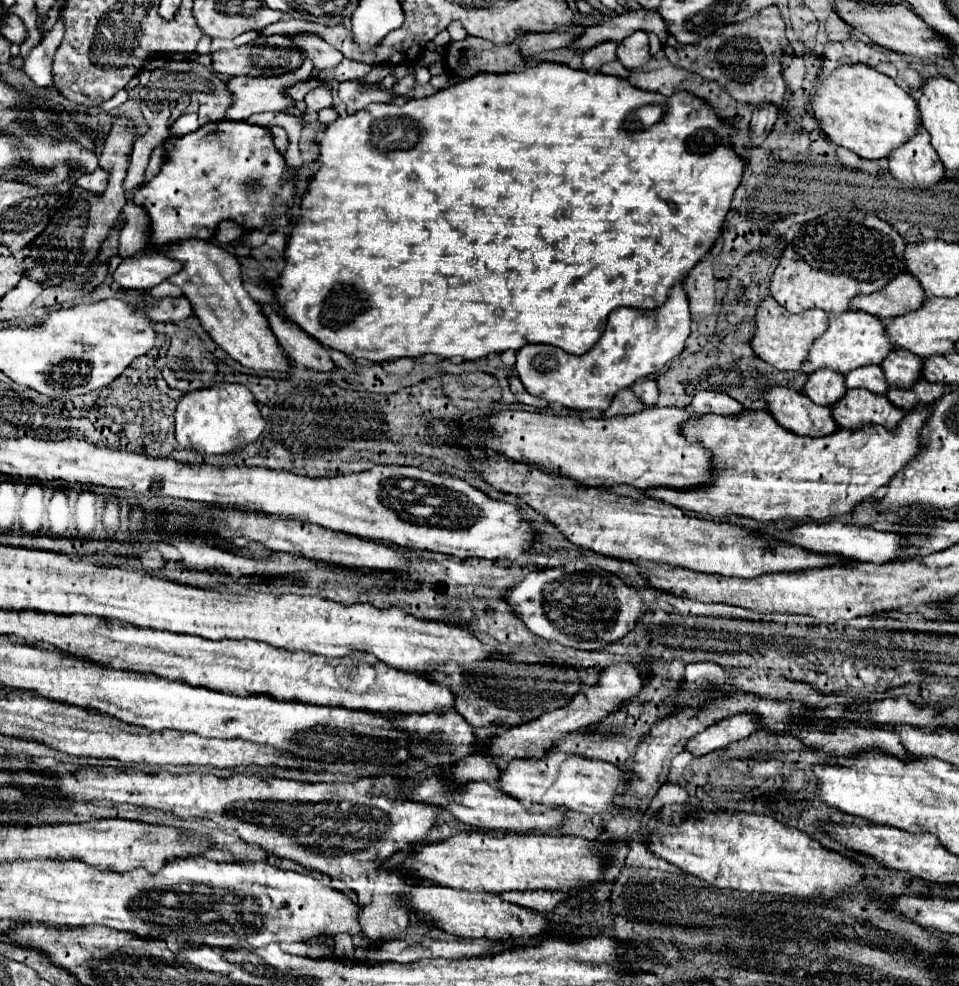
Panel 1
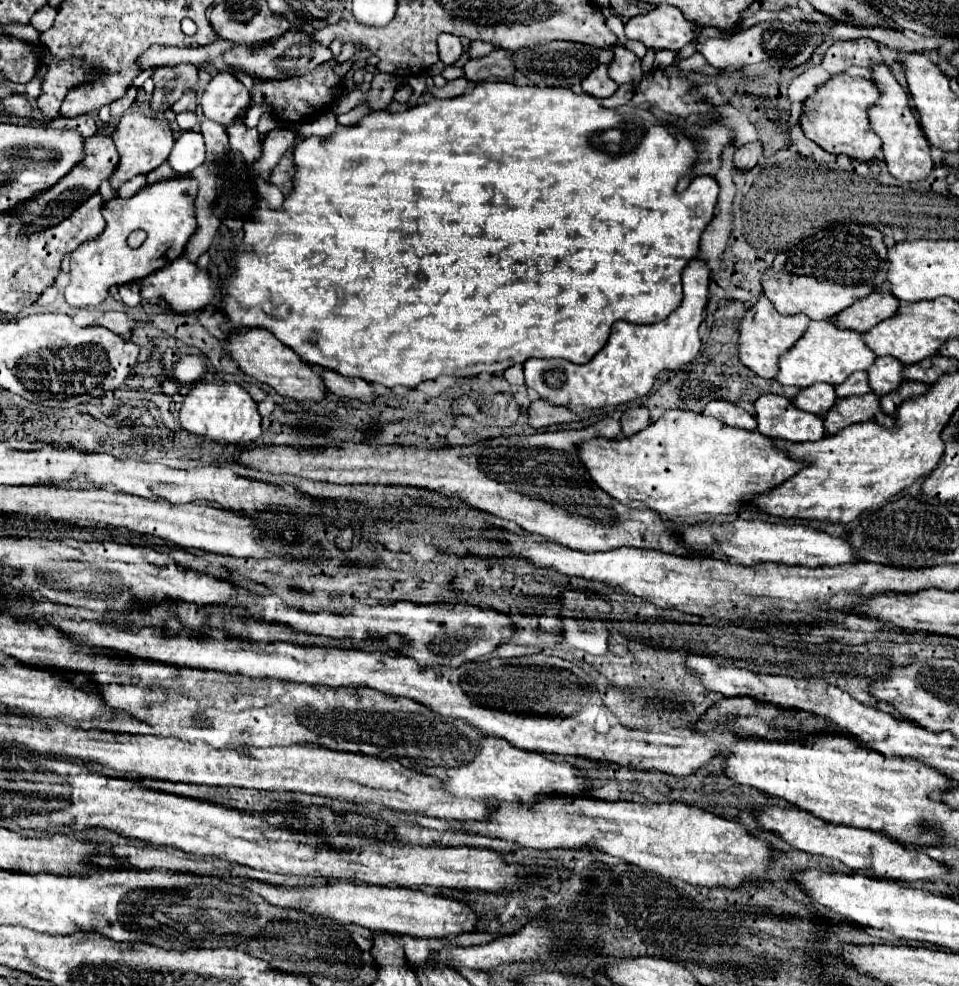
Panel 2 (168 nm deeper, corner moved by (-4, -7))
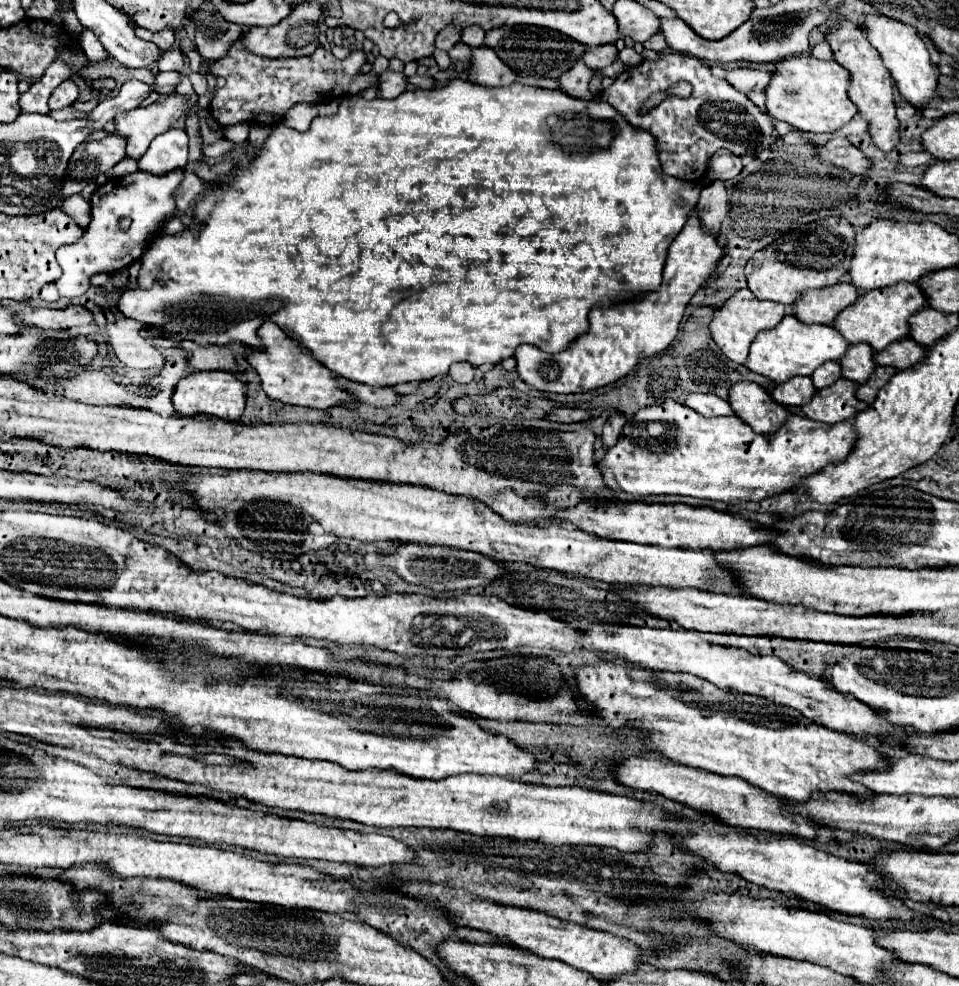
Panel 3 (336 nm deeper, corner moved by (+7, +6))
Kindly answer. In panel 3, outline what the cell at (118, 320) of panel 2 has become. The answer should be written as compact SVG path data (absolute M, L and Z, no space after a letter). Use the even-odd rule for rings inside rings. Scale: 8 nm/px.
M69 304L59 310L47 310L47 308L25 310L23 320L27 320L27 324L37 324L39 328L75 328L93 324L95 316L85 306Z

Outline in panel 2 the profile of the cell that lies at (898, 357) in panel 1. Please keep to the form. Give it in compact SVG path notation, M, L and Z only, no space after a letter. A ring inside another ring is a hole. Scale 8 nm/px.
M876 357L866 375L872 393L882 397L886 393L892 393L902 383L902 363L894 357Z

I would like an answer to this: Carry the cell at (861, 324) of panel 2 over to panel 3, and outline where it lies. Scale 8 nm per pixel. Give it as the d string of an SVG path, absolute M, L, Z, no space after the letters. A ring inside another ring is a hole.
M841 282L829 288L805 292L799 306L793 306L793 314L805 324L831 324L843 308L859 300L859 290L851 282Z

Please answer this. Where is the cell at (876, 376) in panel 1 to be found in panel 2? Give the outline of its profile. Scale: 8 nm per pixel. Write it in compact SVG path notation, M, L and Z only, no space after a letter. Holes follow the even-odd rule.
M852 373L842 385L836 385L834 389L836 389L836 397L838 397L838 399L850 397L850 395L864 395L864 393L870 393L866 373Z

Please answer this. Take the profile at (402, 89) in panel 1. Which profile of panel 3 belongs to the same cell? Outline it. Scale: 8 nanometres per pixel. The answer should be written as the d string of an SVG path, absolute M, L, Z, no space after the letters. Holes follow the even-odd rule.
M387 70L387 72L383 72L383 74L379 76L379 90L381 90L381 96L383 96L383 98L395 98L395 96L399 96L405 88L407 88L407 78L405 78L405 74L401 74L401 72L391 72L391 70Z

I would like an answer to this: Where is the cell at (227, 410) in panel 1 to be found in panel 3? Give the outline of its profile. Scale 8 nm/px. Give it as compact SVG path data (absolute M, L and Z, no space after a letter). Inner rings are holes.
M211 370L211 372L193 372L179 380L173 392L173 406L181 416L209 414L229 422L239 422L245 410L245 384L231 372Z

